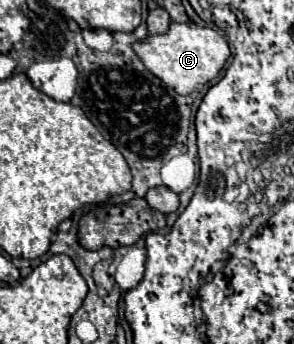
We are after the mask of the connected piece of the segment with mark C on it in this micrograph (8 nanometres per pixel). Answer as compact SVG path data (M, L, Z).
M172 22L166 34L146 36L132 48L136 50L144 66L162 82L172 86L178 94L190 94L198 84L208 84L210 80L214 80L230 56L228 40L224 34L208 26L190 26L178 22Z

